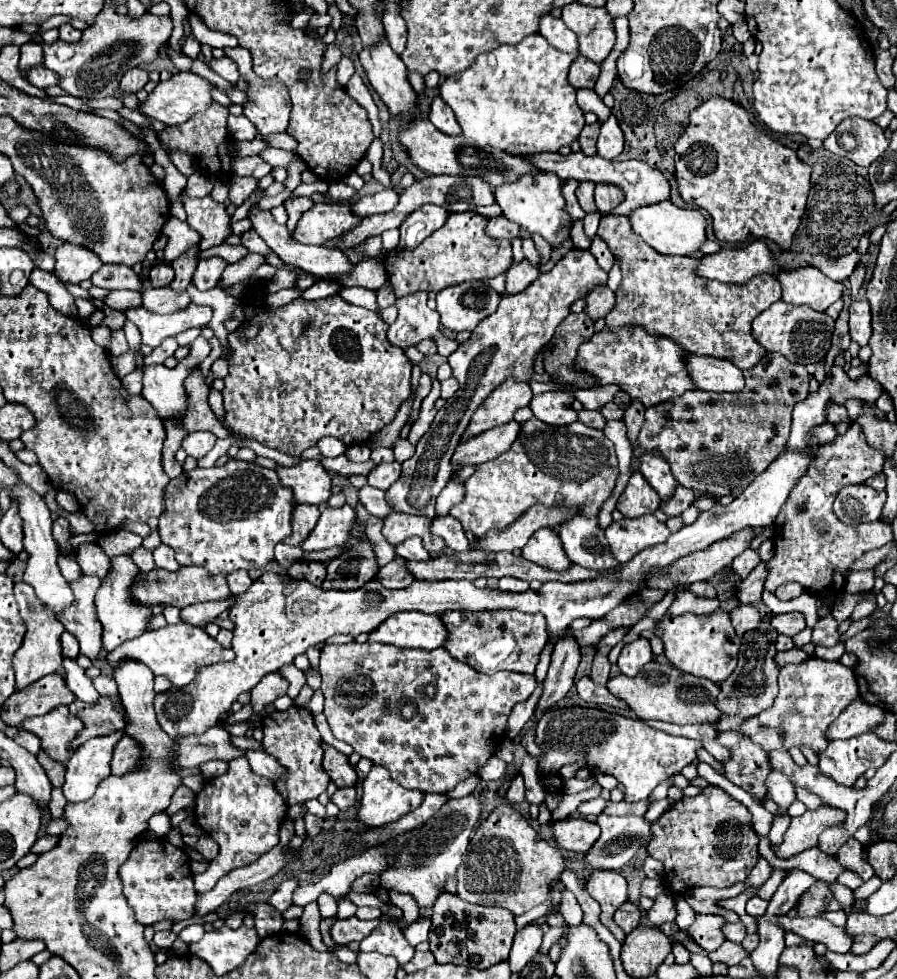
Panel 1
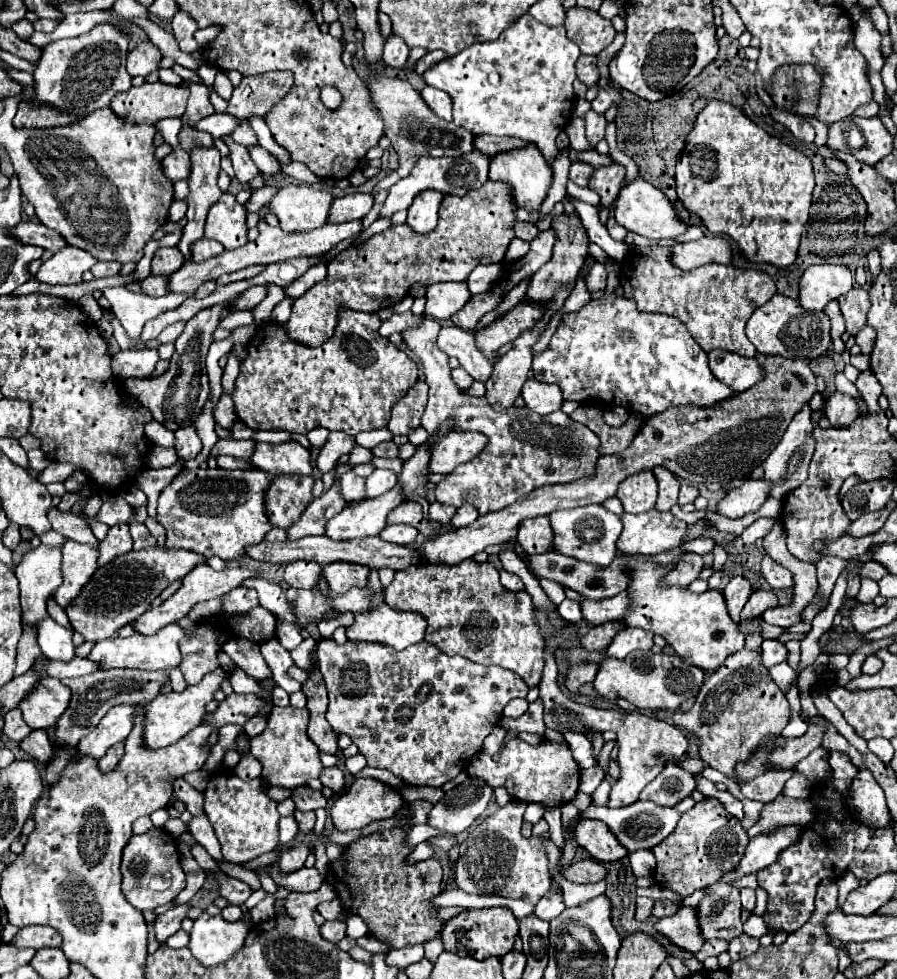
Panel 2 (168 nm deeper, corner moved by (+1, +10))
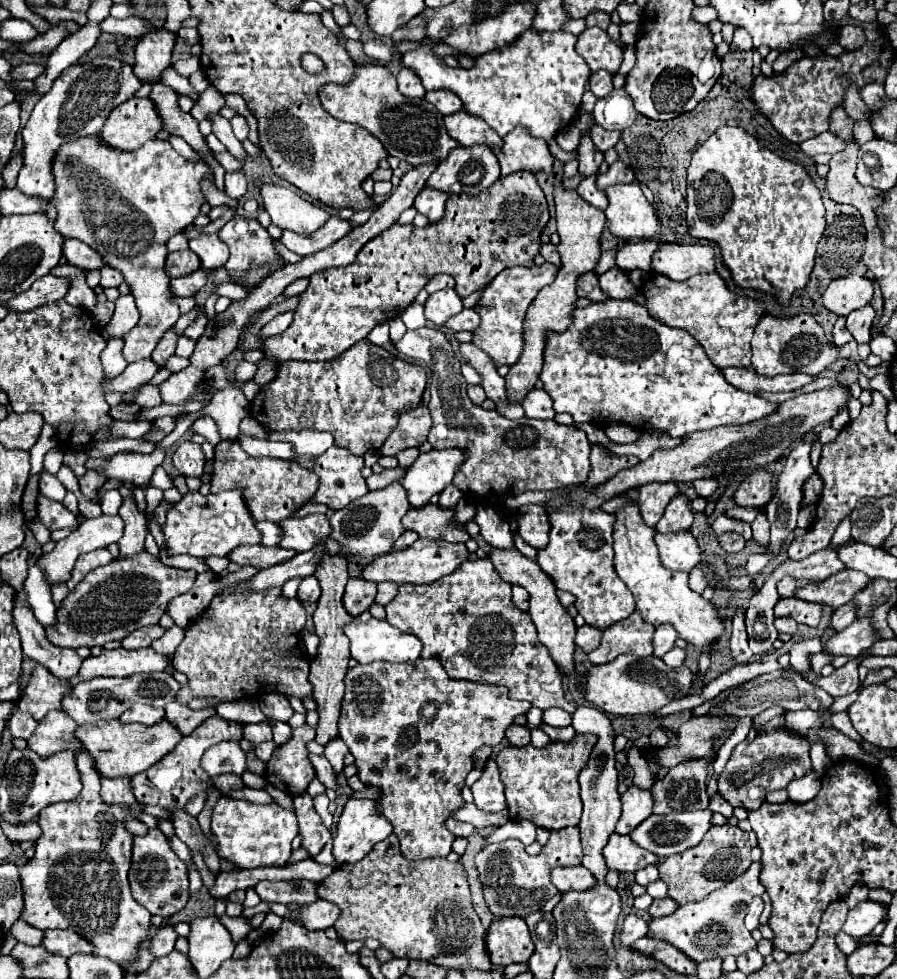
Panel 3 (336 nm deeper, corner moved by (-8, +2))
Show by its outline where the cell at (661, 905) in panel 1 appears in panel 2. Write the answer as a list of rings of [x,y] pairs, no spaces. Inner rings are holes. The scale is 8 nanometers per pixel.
[[[636,897],[636,913],[634,913],[636,921],[648,919],[652,913],[652,905],[654,905],[654,901],[648,897]]]

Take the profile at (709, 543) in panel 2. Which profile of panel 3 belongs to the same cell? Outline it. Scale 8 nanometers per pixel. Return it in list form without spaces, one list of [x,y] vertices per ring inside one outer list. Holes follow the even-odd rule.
[[[631,501],[627,507],[619,509],[615,513],[617,521],[615,521],[615,571],[617,575],[623,579],[623,583],[627,585],[627,589],[633,593],[635,597],[635,611],[641,613],[641,617],[645,617],[645,623],[659,627],[661,623],[669,623],[675,627],[675,631],[679,633],[681,639],[685,639],[689,645],[693,645],[699,651],[705,651],[707,647],[711,647],[723,633],[725,633],[725,619],[719,615],[717,607],[711,601],[705,601],[699,593],[689,589],[689,573],[673,573],[665,567],[661,567],[659,563],[659,553],[653,541],[653,533],[655,529],[647,527],[641,519],[641,513],[637,509],[637,505]]]

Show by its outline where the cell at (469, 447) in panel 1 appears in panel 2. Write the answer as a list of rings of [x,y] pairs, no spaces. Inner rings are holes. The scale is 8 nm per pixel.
[[[448,433],[436,445],[430,445],[428,473],[450,473],[458,465],[470,461],[484,449],[486,439],[480,433]]]

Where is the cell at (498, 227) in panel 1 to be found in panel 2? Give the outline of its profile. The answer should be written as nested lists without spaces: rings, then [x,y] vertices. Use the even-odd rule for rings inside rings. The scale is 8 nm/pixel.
[[[518,221],[518,223],[514,225],[514,233],[516,233],[516,237],[520,237],[520,239],[524,239],[524,241],[532,241],[532,239],[538,237],[540,229],[538,229],[534,223],[522,223],[522,221]]]

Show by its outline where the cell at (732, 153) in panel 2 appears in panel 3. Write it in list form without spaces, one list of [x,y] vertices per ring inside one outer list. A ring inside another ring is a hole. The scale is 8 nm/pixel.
[[[719,127],[701,147],[695,149],[687,175],[687,225],[697,239],[713,241],[721,247],[723,261],[731,269],[733,279],[743,289],[759,289],[775,295],[787,305],[793,291],[807,285],[817,243],[825,229],[825,207],[821,191],[803,165],[781,159],[773,151],[761,147],[753,135],[741,127]]]

